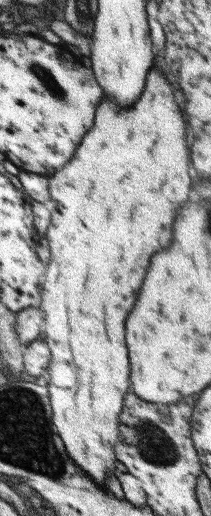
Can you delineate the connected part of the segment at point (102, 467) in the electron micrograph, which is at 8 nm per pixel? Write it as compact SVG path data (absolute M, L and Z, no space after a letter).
M152 70L147 85L143 90L140 100L134 102L134 106L122 108L117 102L108 98L99 105L97 112L100 112L95 117L96 130L92 130L92 134L88 134L88 138L84 138L84 148L78 146L78 150L74 152L74 156L67 162L58 172L48 175L50 198L54 202L54 209L51 212L51 223L48 227L45 237L49 240L52 258L50 263L45 263L41 288L41 309L45 316L44 340L50 347L52 358L46 370L48 379L49 392L51 397L51 406L53 408L53 419L55 420L56 428L59 430L61 438L64 442L68 442L68 450L72 450L72 458L76 458L76 466L80 468L90 477L94 479L96 484L105 488L104 480L108 474L116 475L119 473L116 470L116 462L118 462L115 444L119 442L120 429L118 428L119 414L124 408L125 396L131 390L130 380L130 363L129 352L126 344L125 322L126 316L132 312L134 304L136 304L136 294L140 292L142 280L146 278L146 270L150 266L150 258L154 252L158 250L166 250L170 246L172 240L172 224L176 220L176 210L188 200L190 194L190 186L192 186L192 178L188 174L188 164L190 164L190 152L186 150L186 120L184 116L180 116L180 108L174 102L174 88L168 82L168 78L161 70Z

